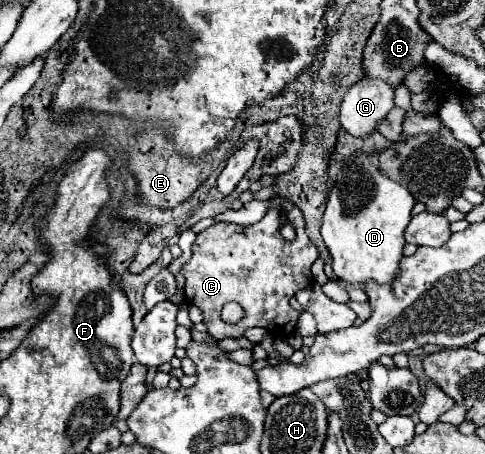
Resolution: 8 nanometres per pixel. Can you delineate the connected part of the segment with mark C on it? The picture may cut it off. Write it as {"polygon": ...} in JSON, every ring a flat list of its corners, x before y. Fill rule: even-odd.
{"polygon":[[272,197,268,213,254,225,244,227,236,223,214,223,212,227,200,231,192,245,192,259,182,267,180,273,186,277,186,301,202,309,202,323,216,341,226,337,244,337,244,331,252,327,266,327,272,333,280,331,280,337,286,339,296,331,296,321,300,315,290,307,288,299,312,283,310,267,316,259,318,249,304,231,302,211,286,197],[284,217,296,227,294,243,286,243,280,235],[230,301,240,303,246,311,246,319,242,319,238,325,226,325,220,319,222,307]]}

